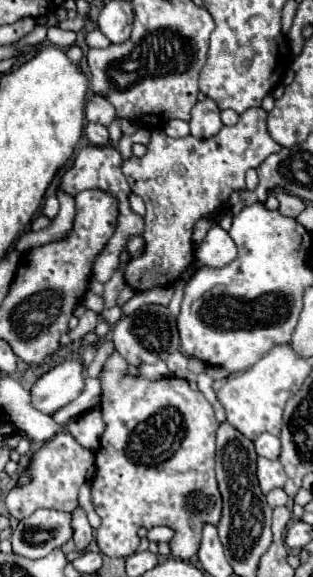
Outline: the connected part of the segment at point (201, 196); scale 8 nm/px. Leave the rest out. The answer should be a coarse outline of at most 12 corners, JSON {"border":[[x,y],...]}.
{"border":[[266,112],[218,136],[152,132],[122,172],[146,204],[124,278],[166,286],[194,260],[194,224],[246,190],[280,144]]}

